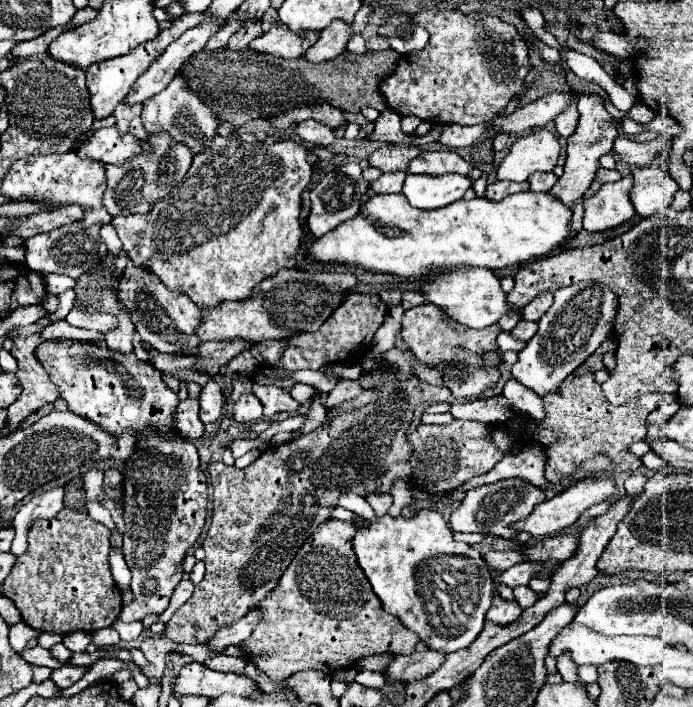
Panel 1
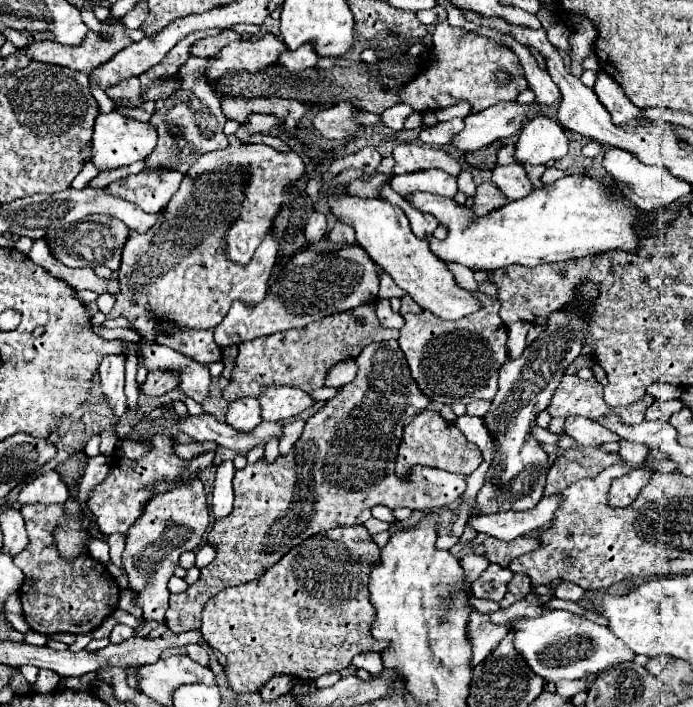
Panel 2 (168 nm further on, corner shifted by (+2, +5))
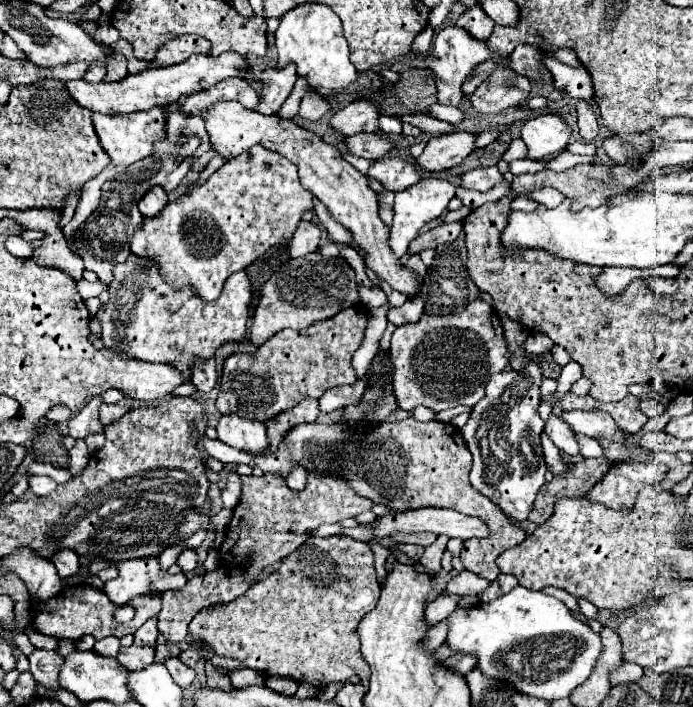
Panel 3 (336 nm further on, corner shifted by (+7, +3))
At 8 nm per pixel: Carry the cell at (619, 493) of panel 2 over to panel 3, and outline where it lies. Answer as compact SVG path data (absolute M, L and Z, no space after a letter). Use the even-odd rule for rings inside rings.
M641 462L641 464L619 464L589 490L587 498L591 502L603 502L607 508L613 510L631 510L637 492L643 486L659 484L665 474L667 466L663 462Z

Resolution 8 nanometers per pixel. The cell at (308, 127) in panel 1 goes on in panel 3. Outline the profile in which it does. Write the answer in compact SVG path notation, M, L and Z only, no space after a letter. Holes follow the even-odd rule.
M355 100L349 102L345 108L337 110L329 126L339 134L339 136L355 136L361 132L377 132L377 104L367 102L367 100Z

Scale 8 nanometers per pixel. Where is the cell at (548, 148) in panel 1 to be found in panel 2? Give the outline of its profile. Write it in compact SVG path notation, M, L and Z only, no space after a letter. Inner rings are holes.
M534 116L526 122L516 144L516 160L526 164L544 164L558 160L568 152L568 138L564 128L546 116Z

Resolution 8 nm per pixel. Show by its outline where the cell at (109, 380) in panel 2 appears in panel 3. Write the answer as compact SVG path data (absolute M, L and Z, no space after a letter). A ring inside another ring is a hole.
M93 396L89 400L89 404L73 416L73 420L69 422L69 434L73 438L87 438L91 434L99 434L103 432L103 422L99 420L99 408L103 404L103 396Z

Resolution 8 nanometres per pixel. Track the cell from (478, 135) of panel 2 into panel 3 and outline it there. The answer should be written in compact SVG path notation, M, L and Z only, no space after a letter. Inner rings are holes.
M453 132L441 134L427 142L425 152L417 158L419 168L439 172L453 166L459 166L473 150L477 150L477 134L471 132Z

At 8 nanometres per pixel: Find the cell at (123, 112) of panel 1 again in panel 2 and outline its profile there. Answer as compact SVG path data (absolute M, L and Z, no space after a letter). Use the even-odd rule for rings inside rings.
M130 78L130 80L122 80L122 84L114 84L106 90L108 96L118 96L118 98L126 98L132 104L138 102L138 92L140 92L140 80L138 78Z

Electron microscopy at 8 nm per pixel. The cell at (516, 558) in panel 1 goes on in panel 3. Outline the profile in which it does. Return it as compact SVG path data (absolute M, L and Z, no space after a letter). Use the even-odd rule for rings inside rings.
M439 594L433 602L429 602L429 606L425 610L427 622L435 626L443 618L447 618L459 606L459 600L461 600L461 596L457 596L457 594Z

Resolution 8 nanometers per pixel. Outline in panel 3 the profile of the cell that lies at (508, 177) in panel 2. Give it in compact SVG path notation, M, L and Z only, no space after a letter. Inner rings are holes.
M489 166L489 168L477 168L477 170L463 174L461 186L469 188L469 190L477 190L477 192L487 192L495 184L501 184L501 182L503 182L503 174L499 172L499 168Z

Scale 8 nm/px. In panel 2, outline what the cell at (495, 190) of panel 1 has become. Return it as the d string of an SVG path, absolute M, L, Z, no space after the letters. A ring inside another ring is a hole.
M482 182L478 186L478 192L476 192L476 198L474 198L474 216L486 216L486 212L490 212L492 208L504 204L508 200L504 200L504 194L492 186L492 182Z

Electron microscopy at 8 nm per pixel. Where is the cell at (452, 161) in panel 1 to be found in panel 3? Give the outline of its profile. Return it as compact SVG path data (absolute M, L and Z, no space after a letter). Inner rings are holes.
M385 156L379 158L367 172L367 176L379 180L387 190L405 190L421 180L421 172L417 164L401 158L401 156Z

